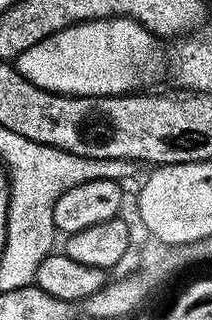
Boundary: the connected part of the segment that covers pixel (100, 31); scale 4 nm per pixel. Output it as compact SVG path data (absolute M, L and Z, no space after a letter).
M91 19L87 23L75 23L72 27L50 35L45 41L33 45L21 53L17 66L21 74L33 85L59 95L111 96L124 95L136 90L155 67L155 39L134 19Z

